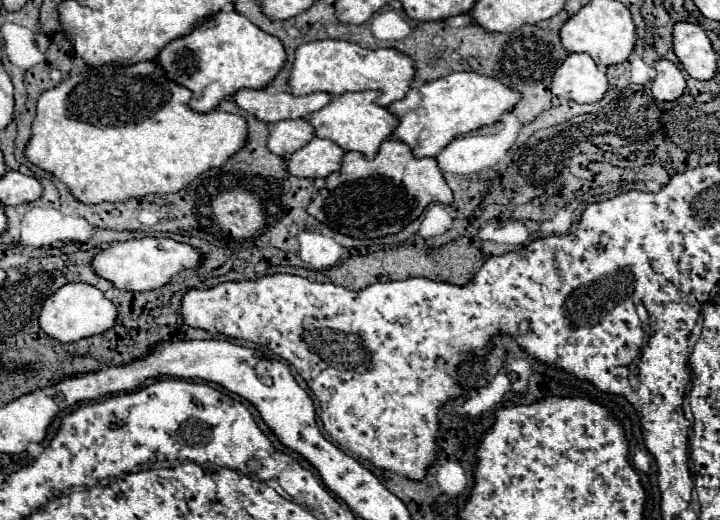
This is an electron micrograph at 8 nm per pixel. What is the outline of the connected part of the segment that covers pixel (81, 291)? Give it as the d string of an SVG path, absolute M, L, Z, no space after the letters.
M66 284L46 298L40 312L40 328L44 328L44 332L58 342L76 342L88 336L104 334L114 326L116 316L116 306L98 288L90 284Z

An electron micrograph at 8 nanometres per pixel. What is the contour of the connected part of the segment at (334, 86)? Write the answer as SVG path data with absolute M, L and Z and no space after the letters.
M316 40L302 44L296 50L296 60L290 74L292 94L312 94L312 92L360 92L360 90L380 90L382 96L376 100L380 106L390 106L402 100L414 82L414 60L394 48L368 50L346 40Z

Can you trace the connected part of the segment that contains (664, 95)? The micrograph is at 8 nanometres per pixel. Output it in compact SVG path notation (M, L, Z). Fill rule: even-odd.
M668 60L656 62L654 68L656 68L656 78L652 82L654 98L666 100L666 102L672 102L672 100L680 98L686 90L686 80L684 80L682 70Z

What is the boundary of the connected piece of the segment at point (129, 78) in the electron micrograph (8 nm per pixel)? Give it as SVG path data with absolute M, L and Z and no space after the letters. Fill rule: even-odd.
M146 60L146 62L138 62L132 66L100 66L100 68L90 68L88 72L76 74L64 82L60 82L56 88L46 90L40 100L38 100L38 110L36 110L36 118L32 124L32 138L28 142L26 148L26 158L40 166L42 170L54 174L60 182L64 182L70 192L84 204L100 204L100 202L124 202L128 198L134 196L148 196L148 194L172 194L172 192L180 192L182 188L186 188L198 174L210 170L210 168L220 168L226 164L226 160L230 156L234 156L236 152L240 152L246 146L246 138L248 138L248 126L246 120L238 114L230 114L230 112L222 112L222 110L212 110L208 114L200 114L194 112L188 102L192 98L192 92L180 84L176 84L174 80L170 80L166 76L166 72L162 70L158 60Z

